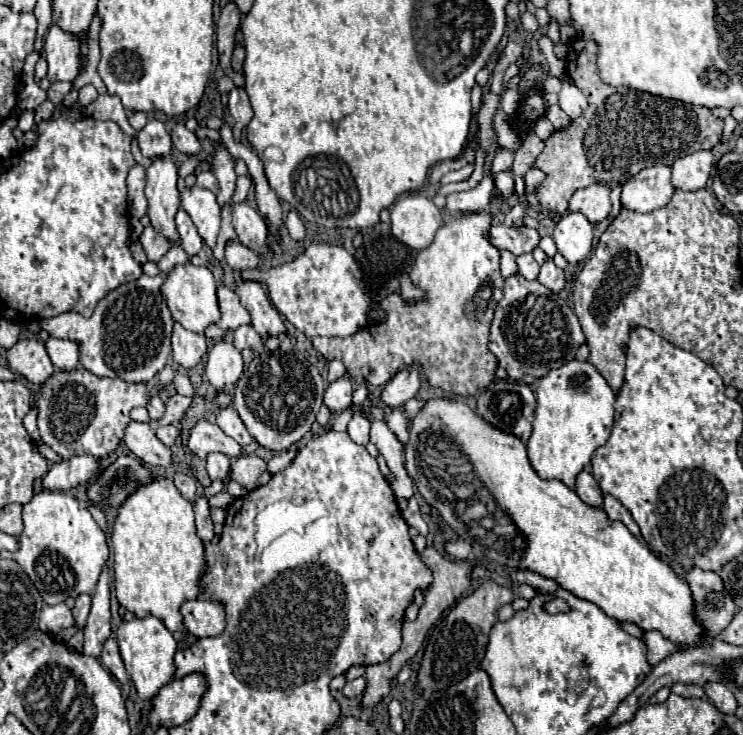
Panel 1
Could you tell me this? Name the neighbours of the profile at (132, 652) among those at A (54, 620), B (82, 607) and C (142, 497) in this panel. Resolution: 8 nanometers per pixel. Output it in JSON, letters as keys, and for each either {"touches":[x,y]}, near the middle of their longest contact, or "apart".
{"A":"apart","B":"apart","C":{"touches":[157,619]}}

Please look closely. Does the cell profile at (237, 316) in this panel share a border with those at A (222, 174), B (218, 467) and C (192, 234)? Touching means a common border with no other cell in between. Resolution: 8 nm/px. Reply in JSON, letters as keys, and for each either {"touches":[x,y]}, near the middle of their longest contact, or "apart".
{"A":"apart","B":"apart","C":"apart"}

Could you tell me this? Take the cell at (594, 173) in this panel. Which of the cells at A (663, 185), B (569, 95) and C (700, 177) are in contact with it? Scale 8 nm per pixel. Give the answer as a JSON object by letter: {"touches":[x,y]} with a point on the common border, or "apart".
{"A":{"touches":[643,168]},"B":{"touches":[581,93]},"C":{"touches":[689,153]}}

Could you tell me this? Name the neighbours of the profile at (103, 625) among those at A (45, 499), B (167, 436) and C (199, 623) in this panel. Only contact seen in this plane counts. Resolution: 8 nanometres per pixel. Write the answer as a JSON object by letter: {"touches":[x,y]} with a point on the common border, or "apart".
{"A":{"touches":[97,579]},"B":"apart","C":"apart"}

